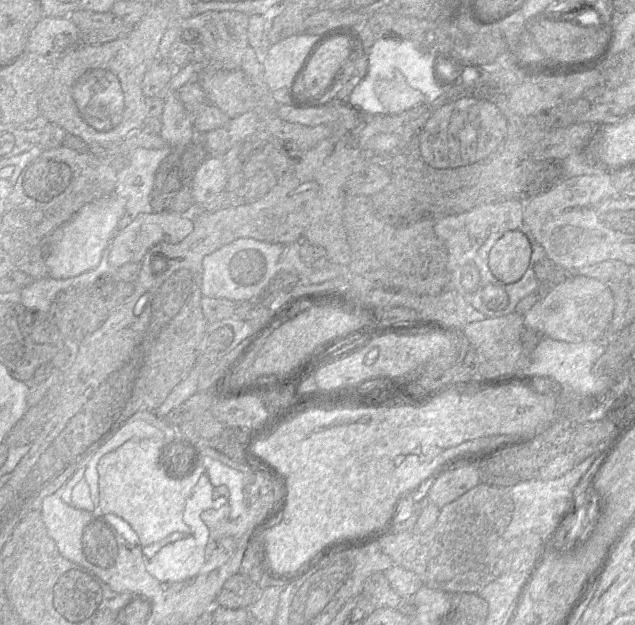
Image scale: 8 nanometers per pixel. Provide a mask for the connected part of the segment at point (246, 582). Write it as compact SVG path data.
M240 572L229 577L217 596L217 604L230 609L245 608L259 600L263 588Z

